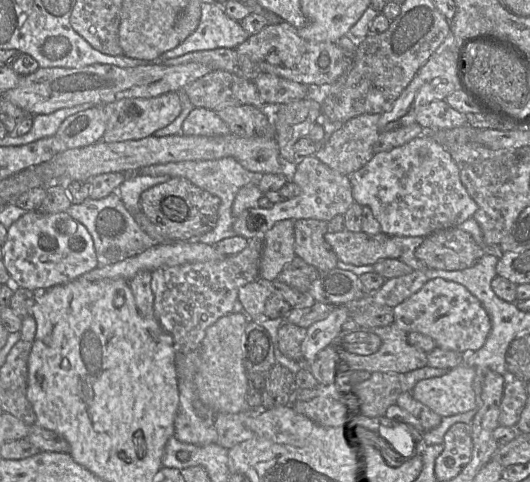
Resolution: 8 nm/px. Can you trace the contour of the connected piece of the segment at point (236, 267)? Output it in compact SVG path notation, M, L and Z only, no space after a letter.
M250 238L242 252L222 260L160 267L151 272L155 319L173 337L176 353L197 350L206 330L220 318L232 313L239 289L260 277L262 248L263 239Z

